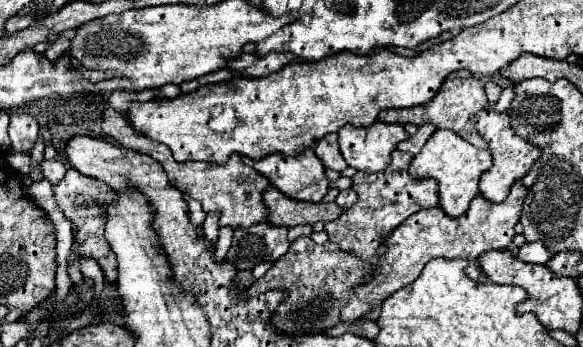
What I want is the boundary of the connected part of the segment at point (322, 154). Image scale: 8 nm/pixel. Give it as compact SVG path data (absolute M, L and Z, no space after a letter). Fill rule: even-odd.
M328 133L324 135L324 139L320 139L314 147L318 159L322 161L322 165L326 169L334 169L338 173L342 173L348 165L340 153L340 147L338 147L338 135L336 133Z

